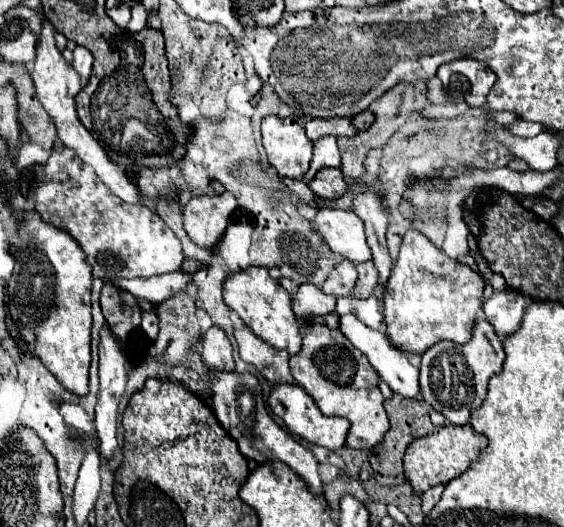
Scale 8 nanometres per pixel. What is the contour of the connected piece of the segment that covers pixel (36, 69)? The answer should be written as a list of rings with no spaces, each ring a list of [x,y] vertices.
[[[47,19],[41,21],[41,33],[39,33],[39,39],[37,39],[37,45],[35,45],[35,65],[33,65],[33,71],[31,71],[31,77],[33,77],[33,83],[35,83],[35,91],[37,91],[37,99],[41,101],[41,105],[45,107],[45,111],[51,115],[55,127],[57,127],[57,135],[61,139],[61,143],[69,149],[73,149],[79,159],[87,165],[91,165],[97,173],[97,177],[123,201],[127,203],[141,203],[139,201],[139,189],[137,185],[133,185],[127,175],[125,175],[125,169],[111,163],[111,159],[107,157],[105,149],[99,145],[99,141],[95,141],[91,137],[91,133],[79,123],[79,117],[75,113],[75,95],[81,91],[81,81],[79,81],[79,75],[71,69],[71,65],[65,61],[65,57],[61,55],[61,51],[57,49],[55,45],[55,39],[53,39],[53,27]]]

